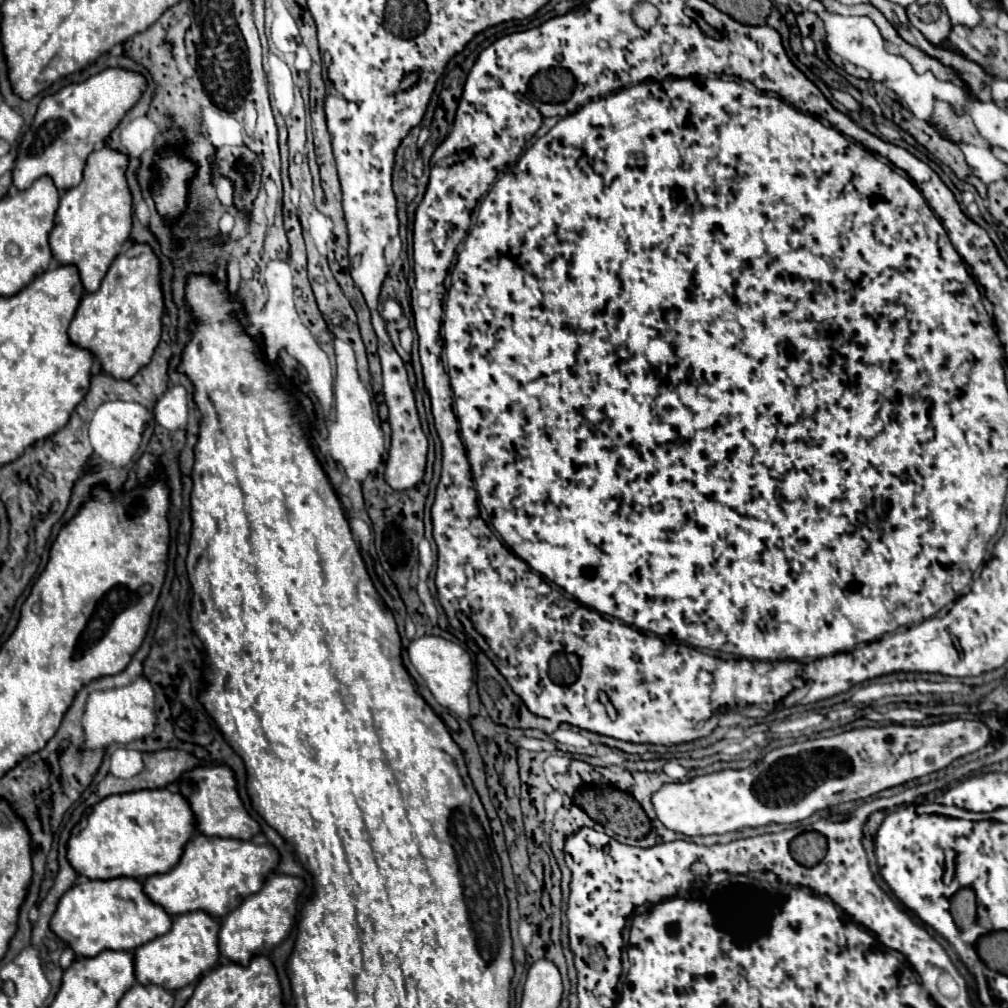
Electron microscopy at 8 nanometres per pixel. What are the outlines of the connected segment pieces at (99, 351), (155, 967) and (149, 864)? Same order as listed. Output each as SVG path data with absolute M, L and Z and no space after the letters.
M132 245L110 265L96 293L86 293L70 323L70 343L88 349L102 365L104 373L122 381L134 377L150 363L162 333L162 289L158 281L160 263L148 245Z
M192 911L178 915L172 921L172 927L166 935L148 941L134 951L134 977L140 985L158 985L166 991L176 991L196 981L200 973L210 971L220 953L218 953L218 923L204 911Z
M142 789L134 793L110 795L98 801L80 819L80 823L72 827L66 845L66 859L70 861L70 865L74 865L74 869L78 869L78 875L84 875L88 879L102 879L102 881L116 877L146 879L150 875L166 873L178 863L186 841L194 835L194 829L196 829L196 819L190 811L190 805L178 793L170 793L166 789Z

